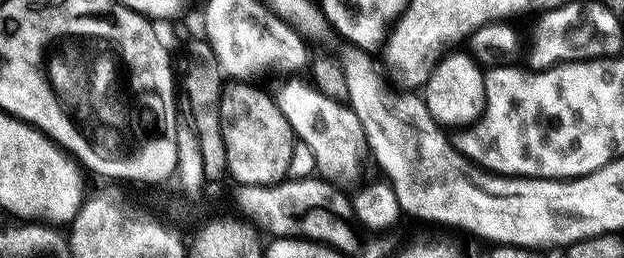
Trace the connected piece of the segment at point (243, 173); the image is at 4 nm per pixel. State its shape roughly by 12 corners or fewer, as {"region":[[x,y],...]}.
{"region":[[236,79],[220,100],[227,176],[288,177],[297,138],[270,92]]}

